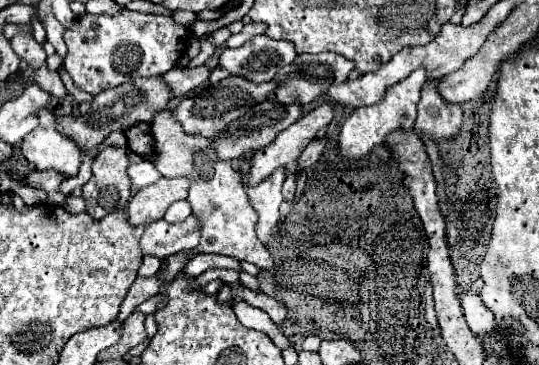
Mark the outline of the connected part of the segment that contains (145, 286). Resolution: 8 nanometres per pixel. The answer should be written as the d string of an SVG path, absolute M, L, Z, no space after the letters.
M161 111L155 115L151 123L151 135L155 139L155 151L157 157L153 159L153 165L161 171L163 177L185 177L189 179L189 205L193 209L193 215L197 217L201 225L201 243L193 251L181 251L167 259L167 271L161 275L153 275L149 279L137 277L133 287L129 289L127 297L121 303L121 311L117 315L117 321L123 323L139 303L147 301L149 297L157 295L159 291L159 277L161 279L173 279L173 273L181 271L181 267L193 257L195 253L219 253L227 257L235 257L239 261L249 261L257 265L259 269L273 269L271 253L265 249L265 245L257 239L255 225L257 225L257 211L249 203L249 197L245 193L245 187L239 181L239 175L231 167L231 163L219 161L217 155L213 155L213 149L209 147L209 139L205 137L191 137L185 135L181 125L173 119L171 111Z

